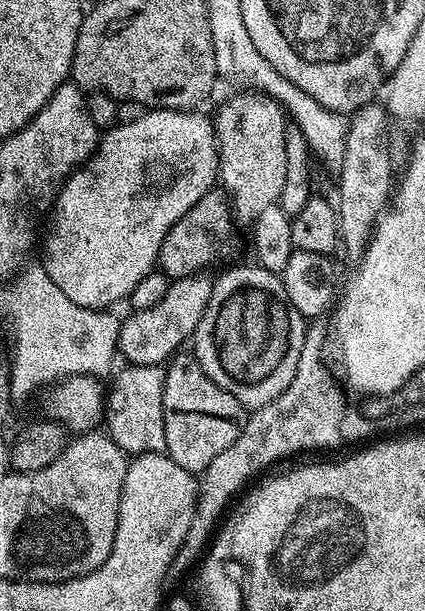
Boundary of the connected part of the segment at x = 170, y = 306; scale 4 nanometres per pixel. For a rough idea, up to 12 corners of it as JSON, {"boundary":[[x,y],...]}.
{"boundary":[[175,278],[118,327],[118,354],[161,366],[193,339],[214,283]]}

